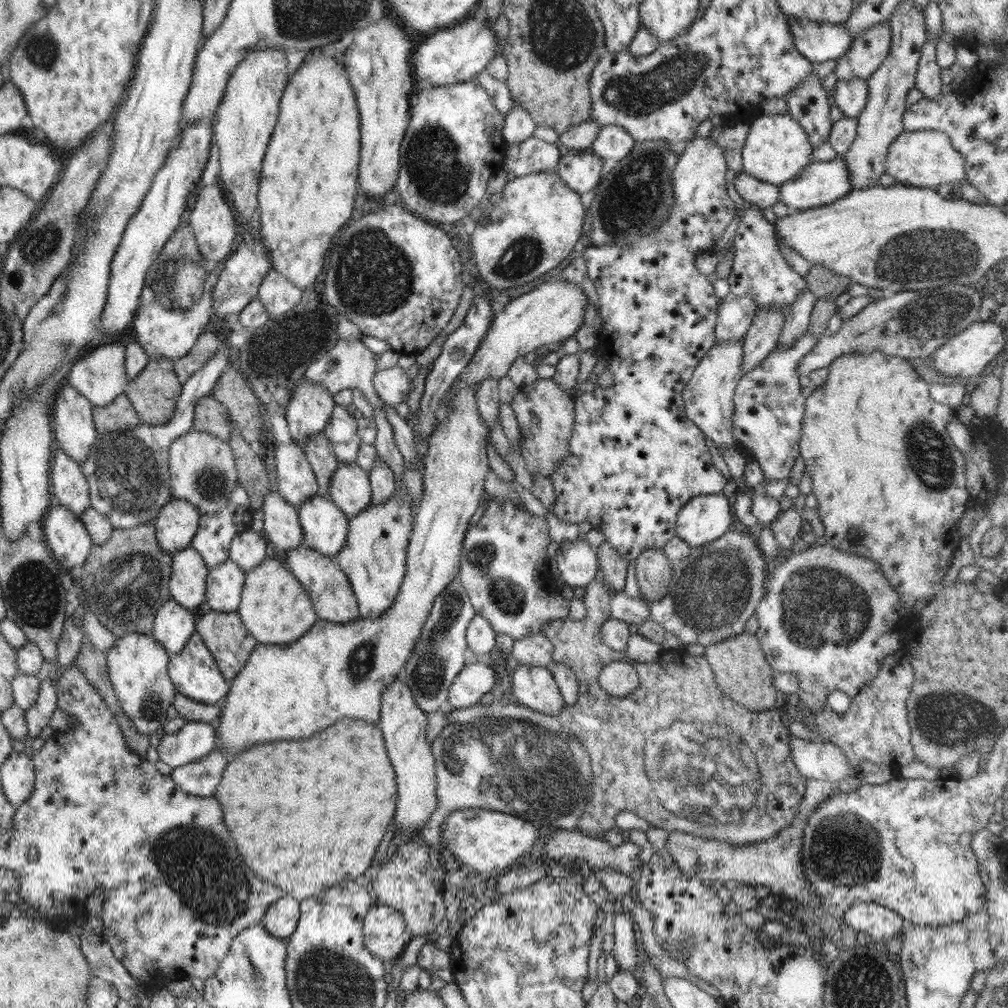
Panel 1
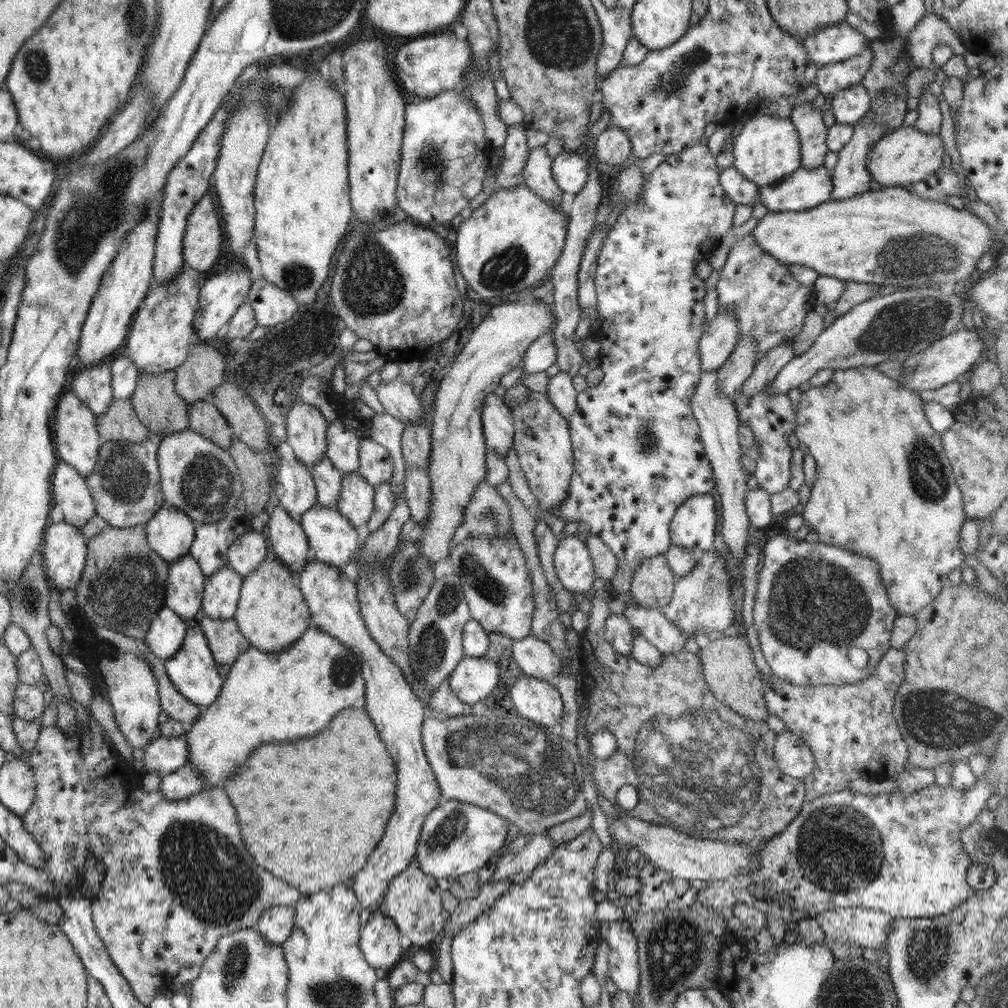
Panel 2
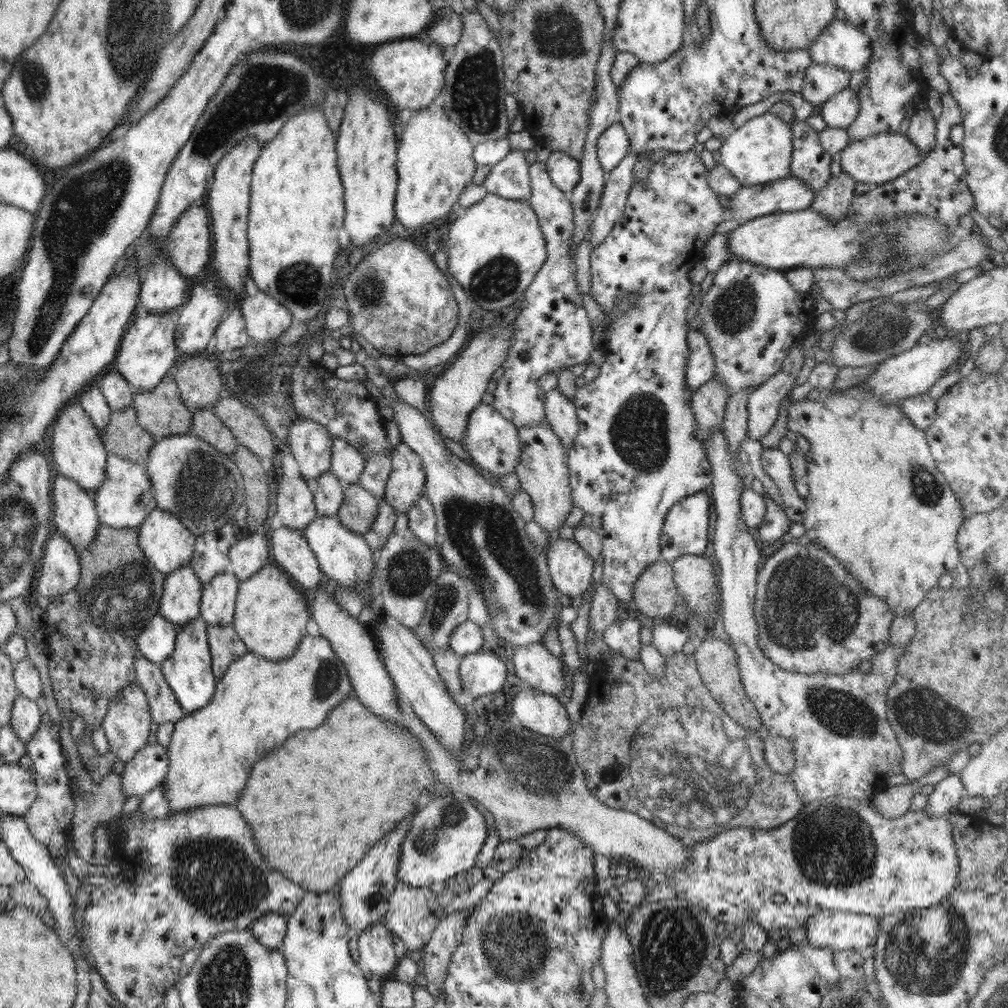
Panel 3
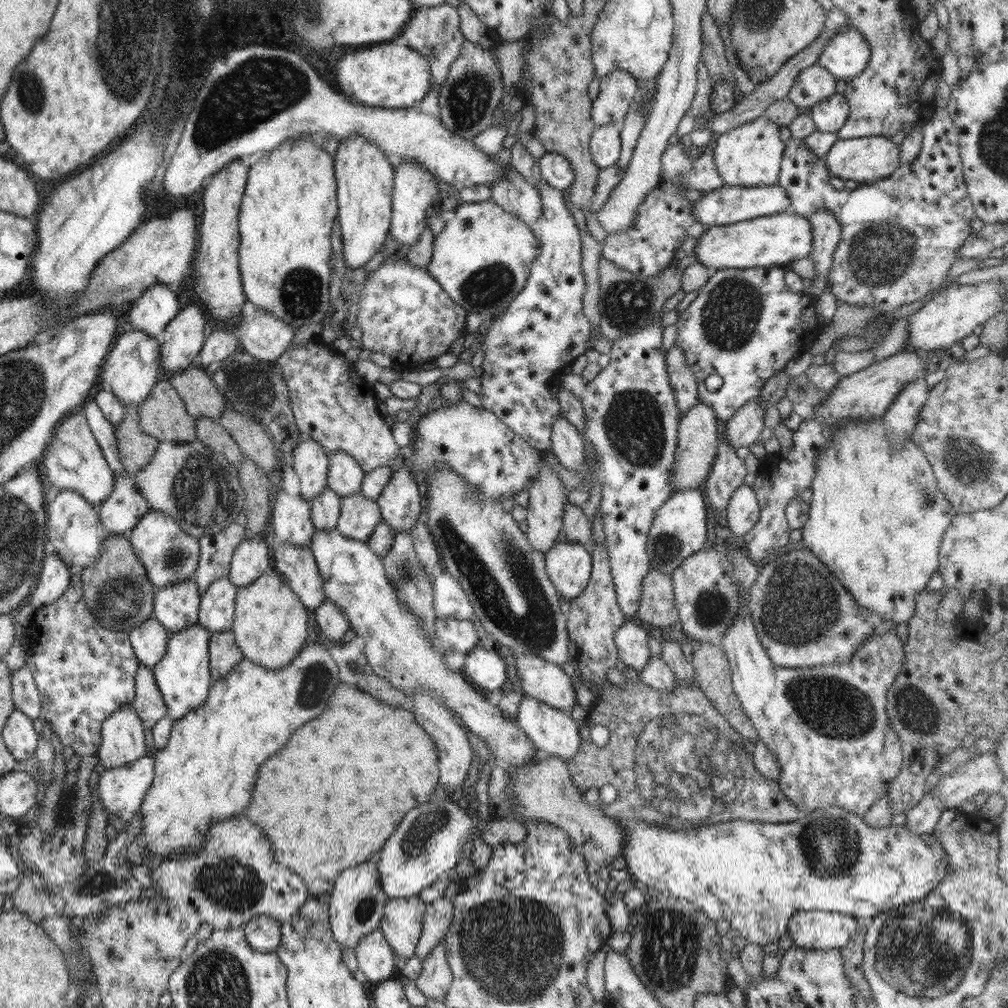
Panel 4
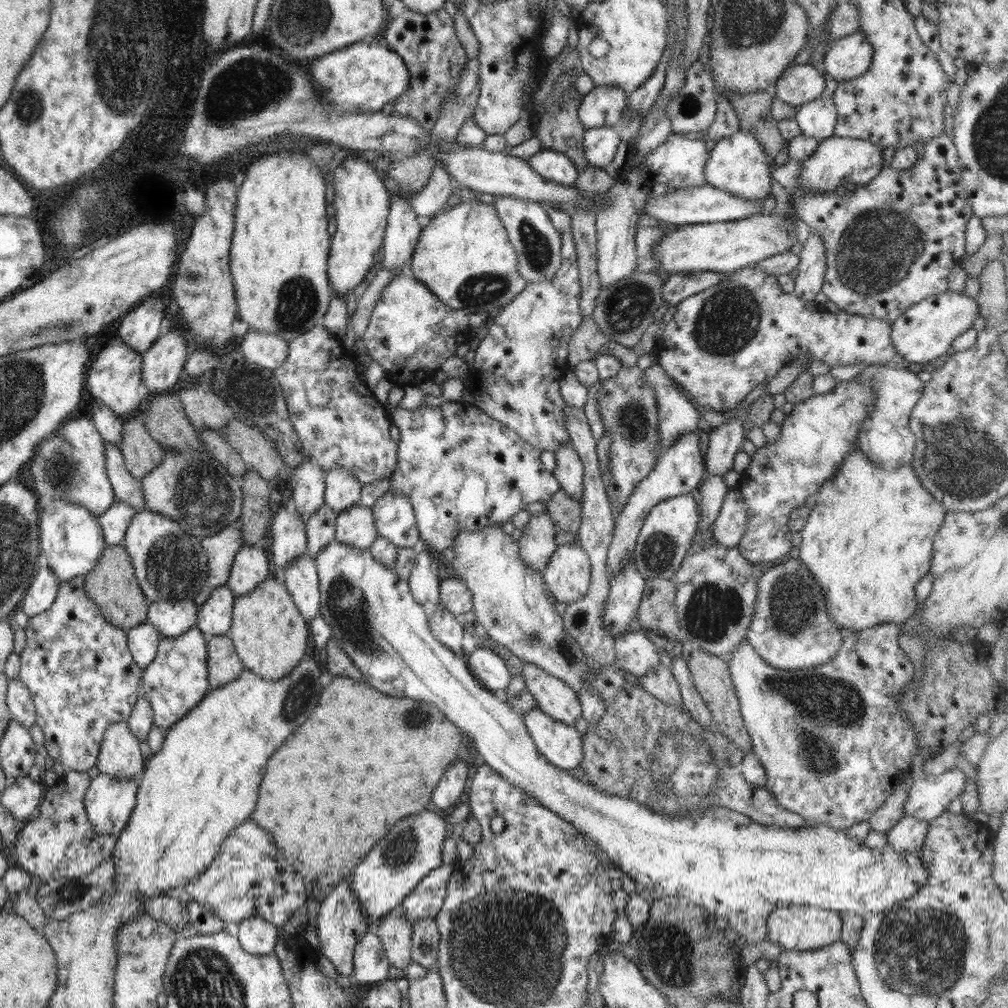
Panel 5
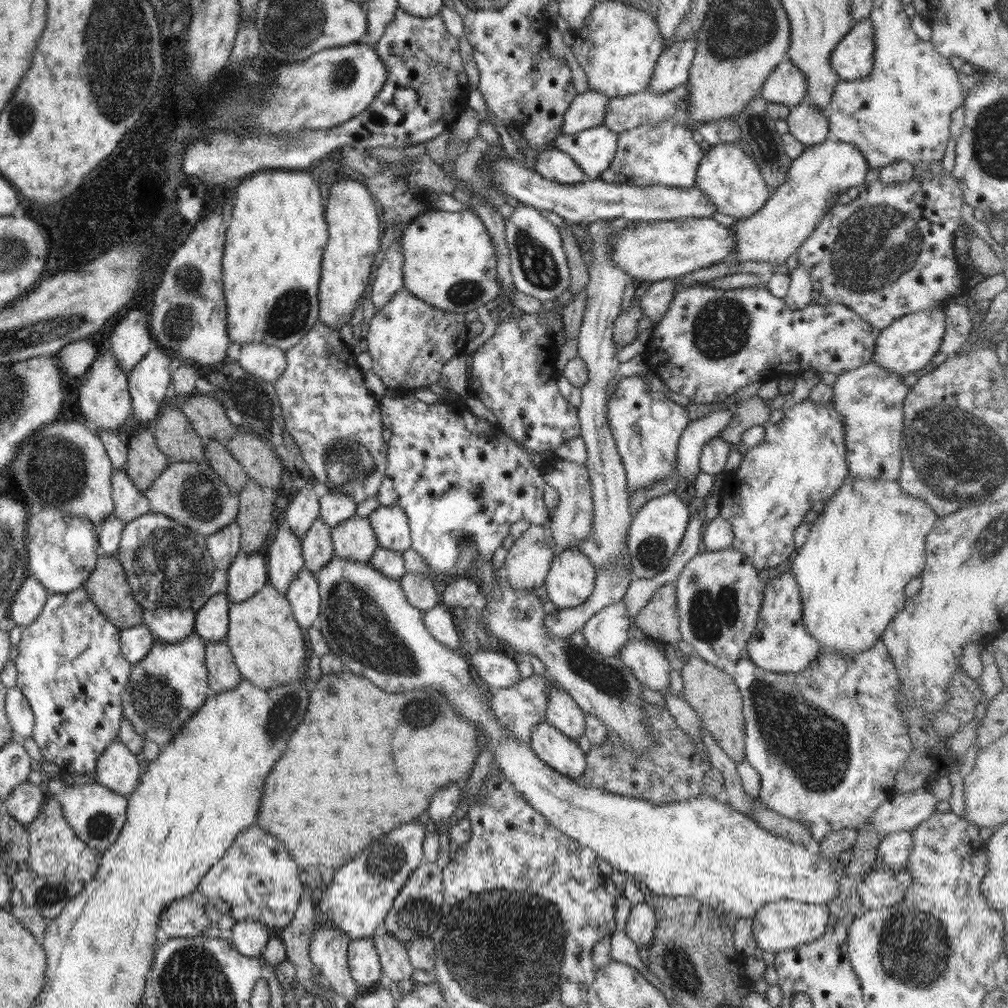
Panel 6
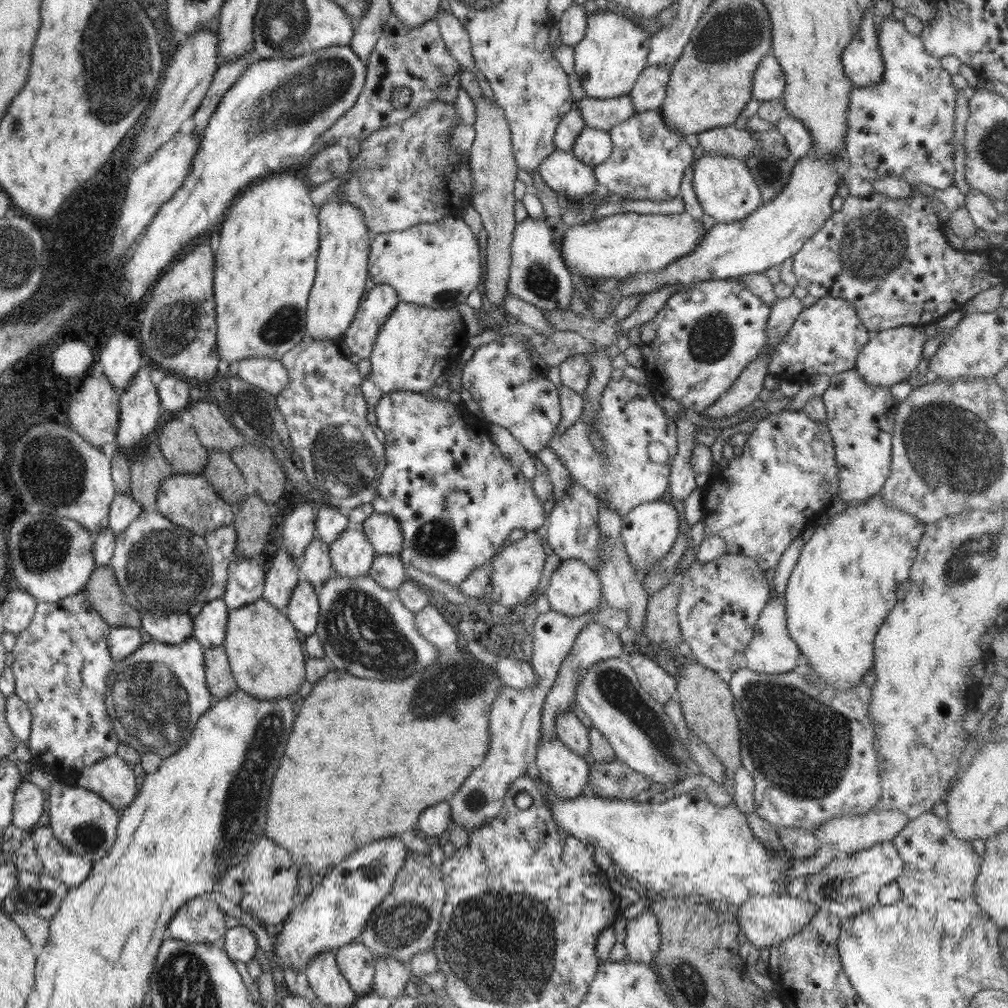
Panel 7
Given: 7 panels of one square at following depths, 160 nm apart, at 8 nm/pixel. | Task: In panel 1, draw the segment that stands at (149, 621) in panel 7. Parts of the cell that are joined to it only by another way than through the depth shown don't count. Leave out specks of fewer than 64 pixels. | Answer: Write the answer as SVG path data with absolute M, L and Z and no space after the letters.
M186 547L176 551L171 557L170 597L180 607L198 612L205 600L206 580L209 569L198 551Z

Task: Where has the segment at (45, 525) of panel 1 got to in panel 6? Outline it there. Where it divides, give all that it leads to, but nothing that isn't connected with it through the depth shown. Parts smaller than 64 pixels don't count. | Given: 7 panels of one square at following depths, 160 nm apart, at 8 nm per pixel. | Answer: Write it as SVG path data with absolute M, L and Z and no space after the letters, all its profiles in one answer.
M28 575L12 600L12 621L20 628L30 625L38 619L50 595L36 577Z

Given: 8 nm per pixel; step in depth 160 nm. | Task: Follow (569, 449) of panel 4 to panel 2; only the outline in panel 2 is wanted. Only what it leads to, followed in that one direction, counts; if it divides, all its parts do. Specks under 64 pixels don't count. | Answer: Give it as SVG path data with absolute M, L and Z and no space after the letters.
M559 371L556 376L549 378L546 392L554 408L568 421L576 410L577 392L573 386L573 378L568 372Z

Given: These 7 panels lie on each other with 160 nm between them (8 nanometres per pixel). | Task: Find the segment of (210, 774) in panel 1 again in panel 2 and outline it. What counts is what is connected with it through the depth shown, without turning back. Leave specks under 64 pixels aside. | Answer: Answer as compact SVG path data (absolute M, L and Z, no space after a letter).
M191 764L161 777L159 791L167 800L182 800L208 788L201 774Z

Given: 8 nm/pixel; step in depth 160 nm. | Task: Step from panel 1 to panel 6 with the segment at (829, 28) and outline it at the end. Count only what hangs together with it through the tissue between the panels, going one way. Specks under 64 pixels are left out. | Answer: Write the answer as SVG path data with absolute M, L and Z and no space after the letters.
M865 18L855 22L830 55L830 64L842 81L860 81L870 74L874 62L874 27Z

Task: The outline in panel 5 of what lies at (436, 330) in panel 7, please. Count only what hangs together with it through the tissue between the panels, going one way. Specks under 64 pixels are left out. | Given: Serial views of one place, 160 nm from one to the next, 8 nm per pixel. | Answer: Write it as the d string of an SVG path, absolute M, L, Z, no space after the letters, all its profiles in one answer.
M405 273L394 277L380 294L359 345L371 360L382 366L385 377L394 386L419 387L428 379L432 379L441 364L454 354L459 345L468 343L471 339L472 327L468 324L468 318L466 311L446 306L425 284Z

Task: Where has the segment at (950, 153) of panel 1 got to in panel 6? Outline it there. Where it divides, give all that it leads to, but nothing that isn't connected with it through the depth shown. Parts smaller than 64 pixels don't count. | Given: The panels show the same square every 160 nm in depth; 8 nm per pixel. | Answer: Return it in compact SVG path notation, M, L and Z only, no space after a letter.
M826 140L818 145L806 148L796 160L791 162L790 169L786 174L786 181L771 192L771 197L762 205L762 208L745 219L732 225L732 233L736 239L736 251L733 259L735 262L777 262L781 264L789 256L800 249L800 246L820 224L822 217L837 202L837 197L851 186L862 187L865 184L866 174L870 170L868 161L858 151L858 147L841 141L831 142Z

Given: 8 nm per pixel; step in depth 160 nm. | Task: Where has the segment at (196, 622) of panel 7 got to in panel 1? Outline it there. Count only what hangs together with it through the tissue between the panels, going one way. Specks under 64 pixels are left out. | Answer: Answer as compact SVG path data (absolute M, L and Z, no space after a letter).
M232 560L209 568L206 580L205 600L212 611L237 612L245 572Z

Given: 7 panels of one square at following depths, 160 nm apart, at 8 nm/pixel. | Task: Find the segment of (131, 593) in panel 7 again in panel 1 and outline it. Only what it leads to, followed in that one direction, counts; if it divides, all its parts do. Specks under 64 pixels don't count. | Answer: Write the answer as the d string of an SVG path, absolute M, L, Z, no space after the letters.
M173 498L157 514L155 537L160 548L171 555L190 547L197 533L200 514L197 508L186 500Z

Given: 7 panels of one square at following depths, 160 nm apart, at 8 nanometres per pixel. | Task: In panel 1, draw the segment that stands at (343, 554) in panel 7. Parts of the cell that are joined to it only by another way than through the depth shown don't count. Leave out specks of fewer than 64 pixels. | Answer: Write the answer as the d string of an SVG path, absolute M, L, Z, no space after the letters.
M342 462L332 475L327 496L350 519L371 504L369 474L356 462Z

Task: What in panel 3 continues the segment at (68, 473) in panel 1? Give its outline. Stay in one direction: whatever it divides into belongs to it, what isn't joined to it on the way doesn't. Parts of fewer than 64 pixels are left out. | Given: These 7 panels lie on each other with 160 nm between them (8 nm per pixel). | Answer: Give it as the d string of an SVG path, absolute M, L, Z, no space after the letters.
M57 475L52 488L53 531L59 532L79 552L90 548L96 538L99 521L95 502L75 480Z

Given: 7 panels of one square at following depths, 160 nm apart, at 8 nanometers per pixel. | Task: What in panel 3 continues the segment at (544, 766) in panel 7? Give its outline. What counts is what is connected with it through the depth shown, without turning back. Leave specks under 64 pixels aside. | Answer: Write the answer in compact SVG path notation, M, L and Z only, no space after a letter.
M524 684L511 702L511 715L536 734L560 740L572 728L565 705L551 694Z

